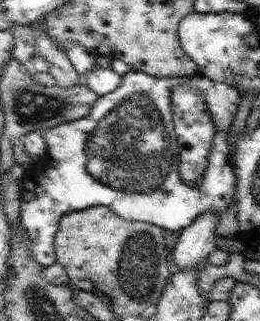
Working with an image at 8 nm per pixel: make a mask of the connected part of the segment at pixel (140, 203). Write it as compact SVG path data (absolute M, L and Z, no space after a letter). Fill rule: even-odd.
M129 71L122 75L119 88L113 92L100 96L89 114L80 120L60 124L59 126L42 131L47 144L47 156L41 157L35 164L44 174L28 174L25 172L19 184L21 193L20 224L27 229L29 235L29 249L31 256L42 267L51 266L56 262L54 240L59 230L58 223L63 215L79 210L87 210L93 206L107 206L117 216L131 221L141 221L154 224L175 232L182 231L195 218L209 212L224 214L235 195L236 179L233 165L230 163L230 146L227 145L228 132L237 113L240 92L229 83L211 80L203 75L193 77L159 78L145 72ZM179 83L195 85L213 115L215 121L215 138L209 150L206 172L203 183L199 186L183 184L178 176L179 152L175 138L173 124L173 110L171 110L171 89Z

